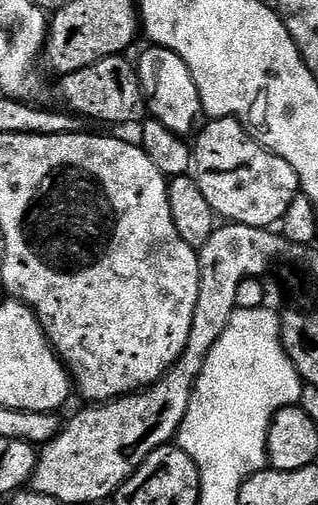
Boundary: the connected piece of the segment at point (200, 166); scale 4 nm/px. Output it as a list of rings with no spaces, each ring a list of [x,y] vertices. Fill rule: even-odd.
[[[217,117],[206,122],[208,125],[203,130],[198,130],[199,138],[193,141],[191,150],[191,173],[195,178],[197,187],[201,187],[201,195],[209,199],[209,207],[224,222],[236,225],[248,225],[258,229],[271,229],[273,223],[282,222],[285,211],[289,209],[289,203],[293,203],[295,197],[300,196],[299,176],[285,159],[281,159],[275,153],[270,153],[264,145],[259,144],[250,132],[245,128],[242,120],[233,117]]]

